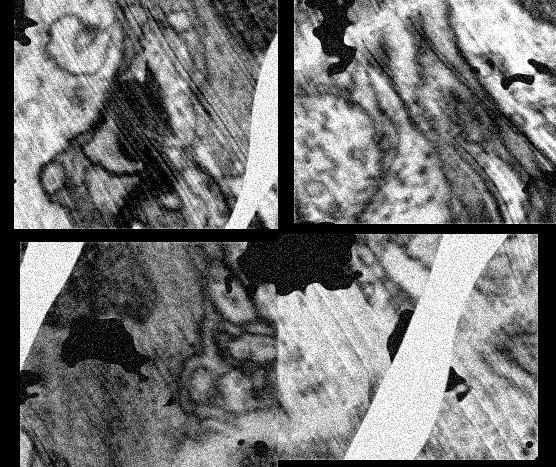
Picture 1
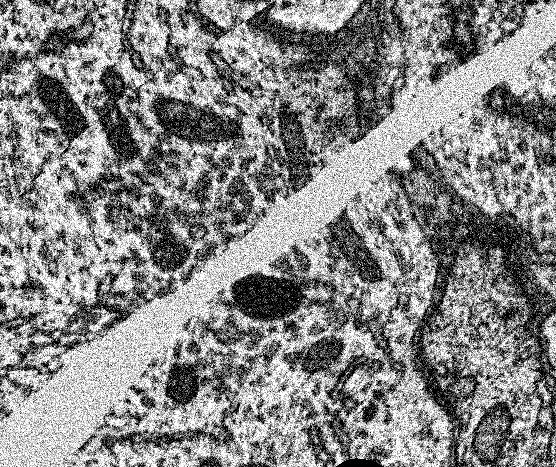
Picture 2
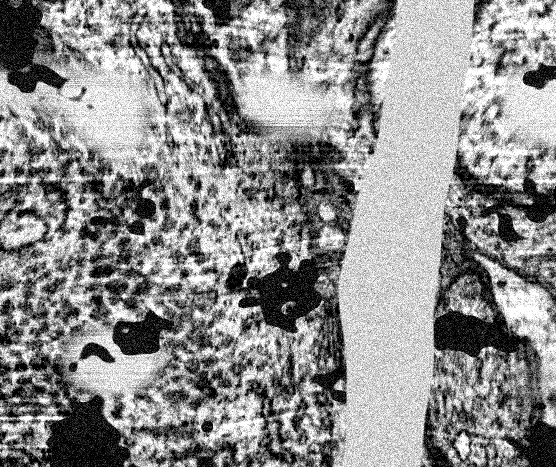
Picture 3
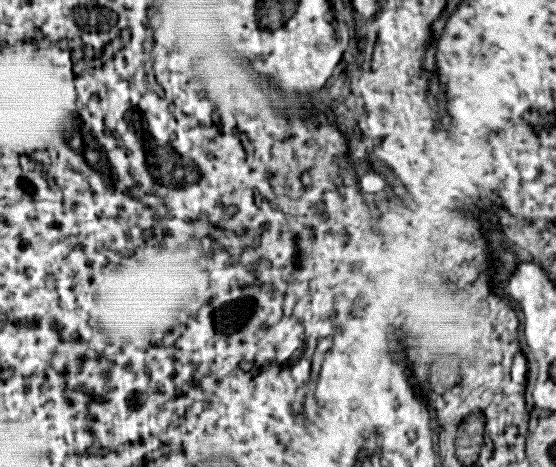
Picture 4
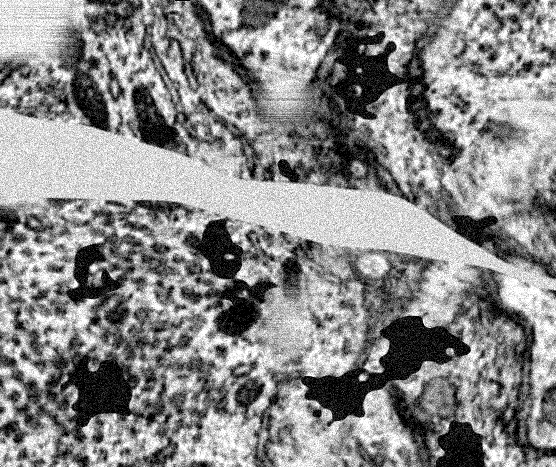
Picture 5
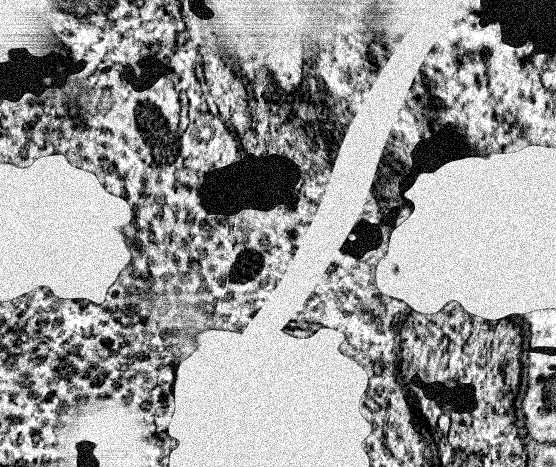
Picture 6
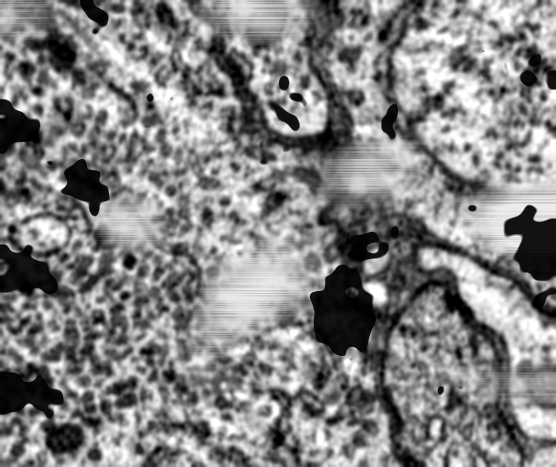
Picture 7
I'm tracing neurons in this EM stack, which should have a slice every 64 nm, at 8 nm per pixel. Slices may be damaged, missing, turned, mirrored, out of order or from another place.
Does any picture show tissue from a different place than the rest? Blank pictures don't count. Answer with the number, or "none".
1

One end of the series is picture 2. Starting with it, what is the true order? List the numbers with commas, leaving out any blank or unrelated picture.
2, 4, 5, 6, 3, 7

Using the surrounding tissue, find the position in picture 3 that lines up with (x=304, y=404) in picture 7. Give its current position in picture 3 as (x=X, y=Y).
(x=280, y=394)

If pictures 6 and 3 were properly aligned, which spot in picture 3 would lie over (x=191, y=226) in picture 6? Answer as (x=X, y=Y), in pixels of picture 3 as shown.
(x=190, y=212)

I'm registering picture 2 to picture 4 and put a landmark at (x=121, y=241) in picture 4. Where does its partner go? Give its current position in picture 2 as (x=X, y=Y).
(x=129, y=193)

